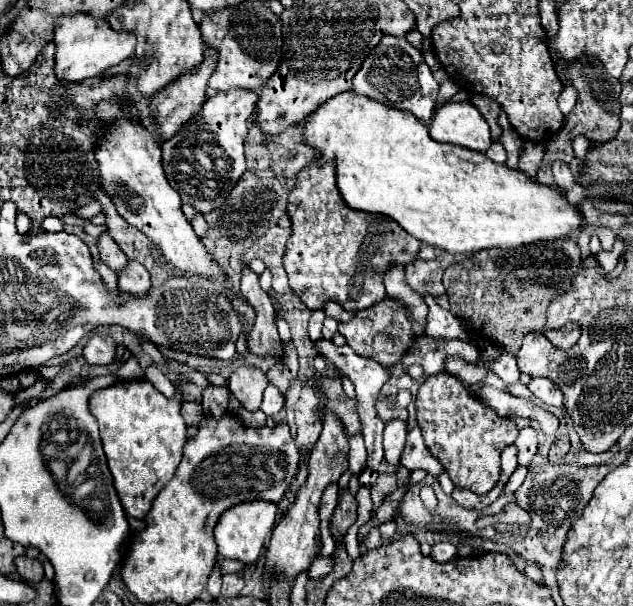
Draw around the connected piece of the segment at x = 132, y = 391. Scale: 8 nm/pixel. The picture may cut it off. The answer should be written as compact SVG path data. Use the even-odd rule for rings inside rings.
M119 380L91 396L91 412L99 422L113 484L127 516L143 520L153 498L173 478L183 458L187 426L181 416L181 404L181 396L165 398L147 380Z

